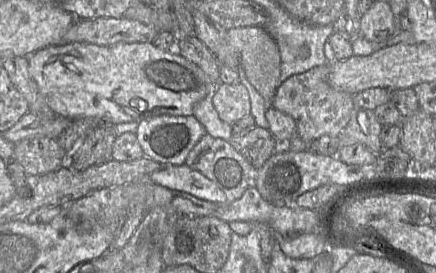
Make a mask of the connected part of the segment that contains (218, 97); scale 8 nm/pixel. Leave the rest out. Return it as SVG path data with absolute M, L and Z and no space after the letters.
M241 82L218 84L213 92L212 103L219 118L229 125L250 114L249 94Z

